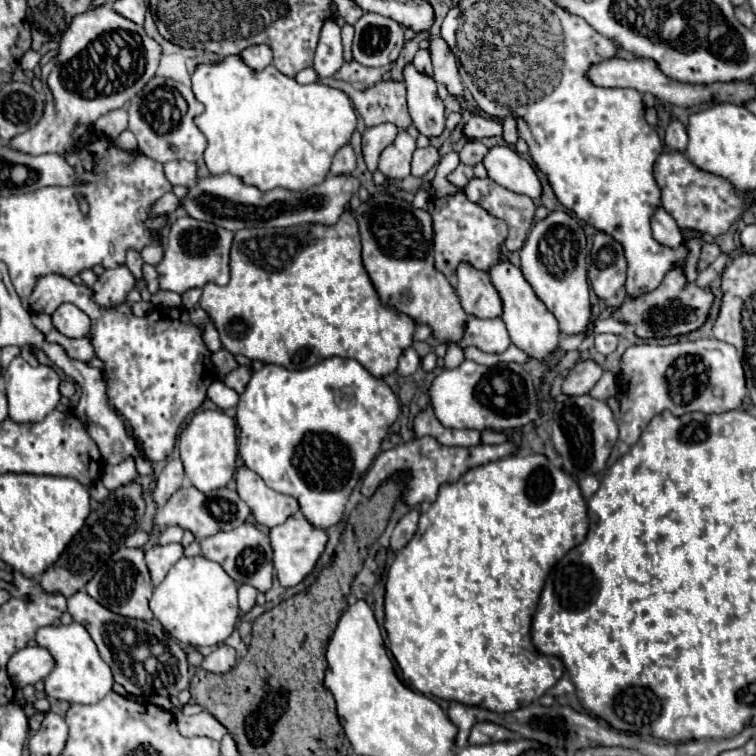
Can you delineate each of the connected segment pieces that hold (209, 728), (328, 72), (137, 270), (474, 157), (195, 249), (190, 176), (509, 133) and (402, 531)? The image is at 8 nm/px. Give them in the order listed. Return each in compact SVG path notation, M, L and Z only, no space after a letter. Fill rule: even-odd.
M199 712L195 716L185 716L185 714L177 714L177 724L179 724L179 732L187 738L193 738L193 736L207 736L211 740L221 740L227 730L225 726L215 720L209 712Z
M331 18L323 22L323 30L319 36L317 52L315 52L315 70L321 78L333 76L343 64L343 46L341 46L341 30L339 24Z
M129 248L129 250L127 250L127 258L125 258L125 266L133 272L135 278L141 278L141 276L143 276L143 274L141 274L141 264L143 264L143 260L141 260L139 252L133 250L133 248Z
M477 140L467 142L467 146L463 146L463 150L459 152L461 162L463 162L463 164L469 164L469 166L475 166L475 164L479 164L479 162L483 160L485 150L487 150L487 148L485 148L481 142L477 142Z
M189 216L173 218L167 232L167 244L161 262L155 266L159 274L159 288L183 294L189 288L203 288L213 282L225 286L229 282L229 248L233 232L217 228L215 224L193 220Z
M173 160L163 164L165 178L173 186L193 186L193 180L197 180L197 164L189 164L187 160Z
M507 116L503 120L503 134L501 136L503 136L503 140L507 144L515 144L517 142L517 124L515 124L515 120L511 116Z
M417 510L407 512L407 514L399 520L399 524L395 526L395 530L393 530L393 534L391 534L391 550L393 550L393 552L399 552L399 550L413 538L413 534L415 534L415 530L417 530L417 520L419 520L419 512L417 512Z

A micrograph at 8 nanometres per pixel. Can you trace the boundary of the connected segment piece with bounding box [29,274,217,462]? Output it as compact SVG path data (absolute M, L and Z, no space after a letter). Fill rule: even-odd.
M57 274L39 278L29 306L31 312L47 314L49 308L61 306L63 298L79 306L91 318L89 338L95 356L105 364L103 378L109 404L129 422L143 456L151 462L163 462L175 448L181 424L199 410L207 398L209 384L217 378L201 328L191 322L185 308L159 308L153 310L153 316L135 316L127 302L117 308L103 308L93 300L93 290L89 286L75 284ZM65 292L67 296L63 296ZM207 368L211 368L211 374L207 374Z

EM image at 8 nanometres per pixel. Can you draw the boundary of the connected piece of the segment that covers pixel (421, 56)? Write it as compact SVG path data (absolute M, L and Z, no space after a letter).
M419 50L419 52L415 54L413 62L415 62L417 68L421 68L421 72L429 72L429 76L431 76L433 66L431 66L431 58L429 58L429 50Z

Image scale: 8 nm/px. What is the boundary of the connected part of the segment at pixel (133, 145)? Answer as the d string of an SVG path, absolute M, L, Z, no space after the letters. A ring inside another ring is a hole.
M125 130L125 132L115 140L115 144L117 144L117 148L121 148L121 150L125 150L125 152L137 150L137 138L135 138L129 130Z

